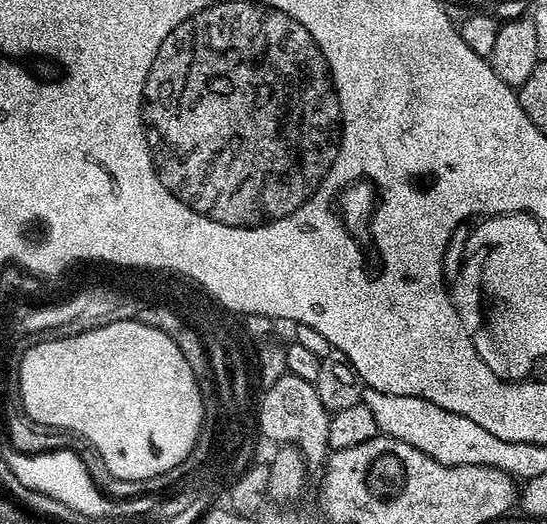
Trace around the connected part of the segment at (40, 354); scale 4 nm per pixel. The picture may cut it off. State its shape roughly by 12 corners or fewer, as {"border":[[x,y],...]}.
{"border":[[137,320],[35,341],[23,409],[141,481],[190,456],[204,403]]}

